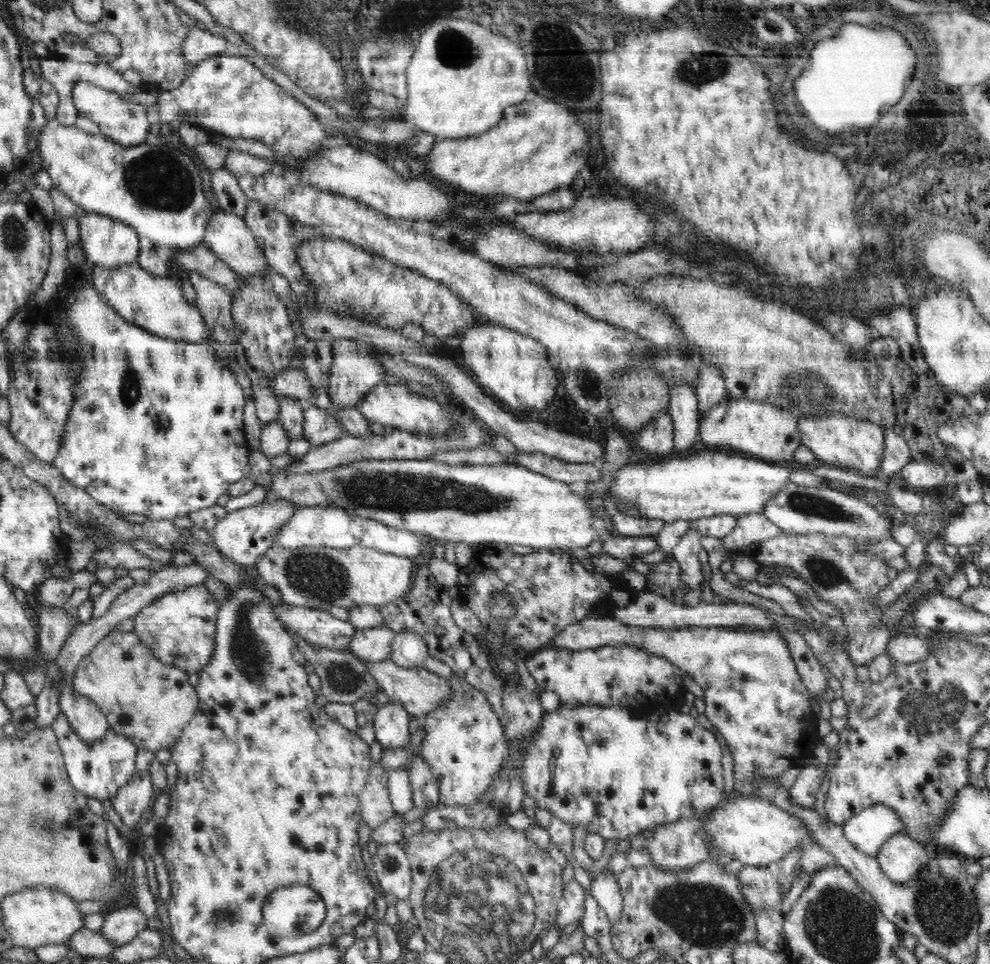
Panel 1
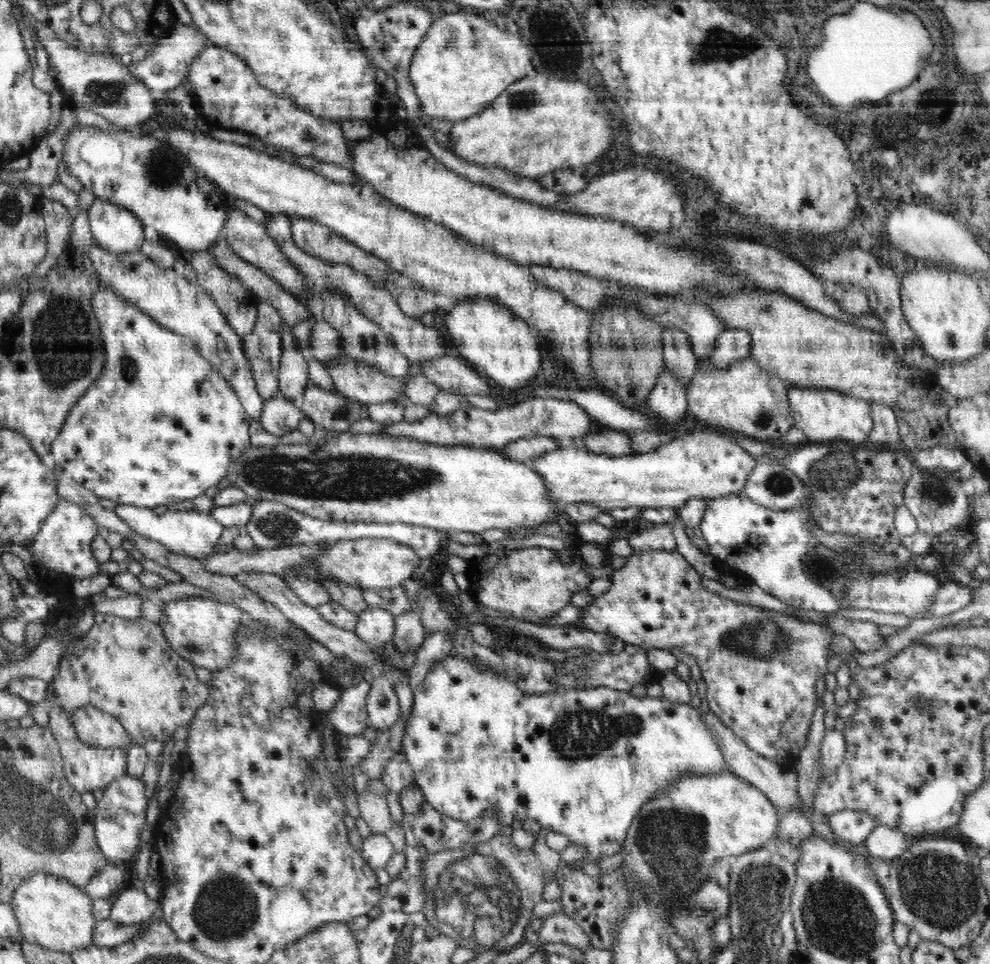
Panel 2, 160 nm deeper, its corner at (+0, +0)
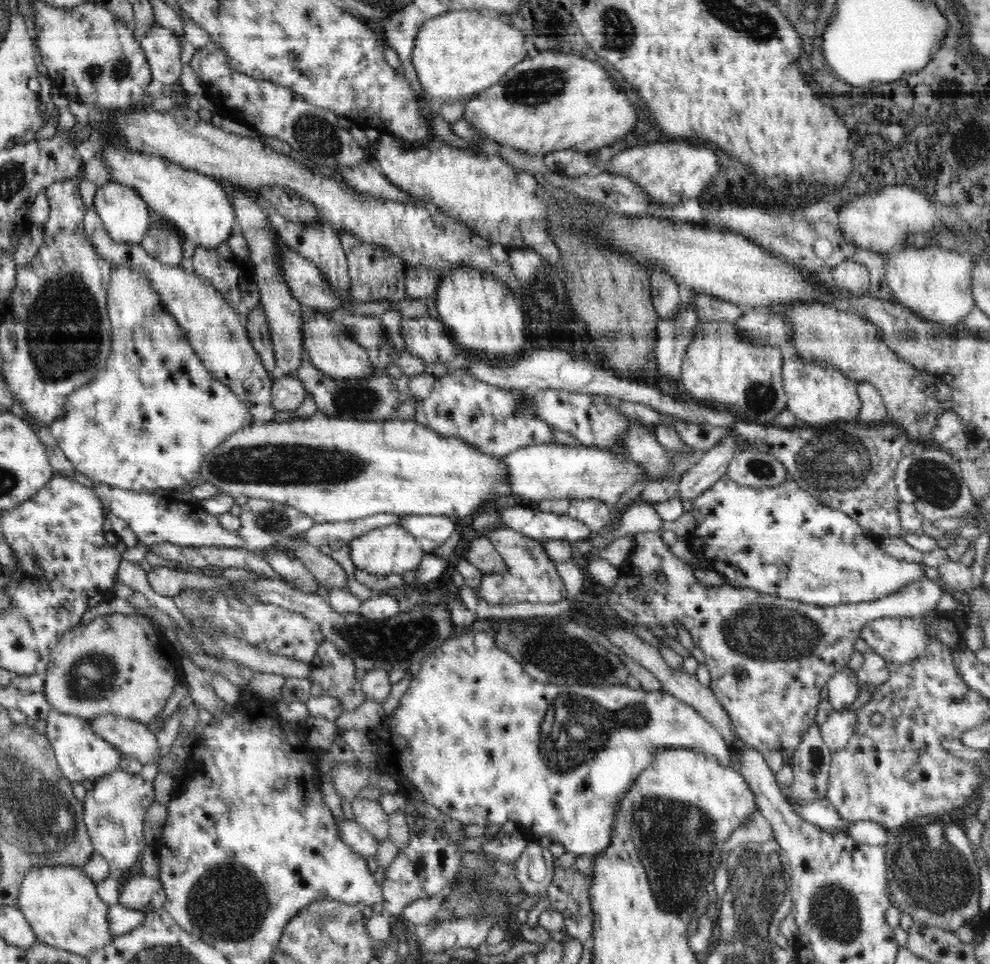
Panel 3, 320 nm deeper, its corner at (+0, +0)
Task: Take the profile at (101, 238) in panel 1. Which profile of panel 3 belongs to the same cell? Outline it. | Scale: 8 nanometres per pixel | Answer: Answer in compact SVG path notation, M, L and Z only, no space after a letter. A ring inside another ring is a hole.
M120 182L98 188L93 205L114 241L141 244L152 225L150 210L142 198L136 190Z

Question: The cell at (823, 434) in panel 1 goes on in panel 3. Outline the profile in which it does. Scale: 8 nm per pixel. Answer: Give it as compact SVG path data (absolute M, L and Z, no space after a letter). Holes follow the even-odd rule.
M795 353L784 354L782 365L783 389L786 391L787 407L792 414L806 423L806 426L821 426L834 421L858 422L861 407L856 381L848 379L842 371L816 361L806 361Z

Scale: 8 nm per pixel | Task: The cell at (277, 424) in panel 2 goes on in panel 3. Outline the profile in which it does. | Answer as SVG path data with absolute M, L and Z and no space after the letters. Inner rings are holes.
M296 375L281 376L272 384L272 405L276 414L297 409L306 397L306 387Z

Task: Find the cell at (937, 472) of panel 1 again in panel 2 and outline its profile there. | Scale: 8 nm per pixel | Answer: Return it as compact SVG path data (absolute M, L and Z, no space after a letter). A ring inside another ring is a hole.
M934 446L916 452L910 452L912 462L918 467L931 471L941 468L950 474L957 475L958 470L968 462L967 454L962 451L960 446L948 448L948 446Z

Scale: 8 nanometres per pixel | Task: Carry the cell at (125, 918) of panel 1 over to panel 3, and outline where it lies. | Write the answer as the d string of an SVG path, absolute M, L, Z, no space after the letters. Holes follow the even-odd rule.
M141 872L123 885L118 903L146 914L164 907L164 902L166 902L166 893L162 881Z

